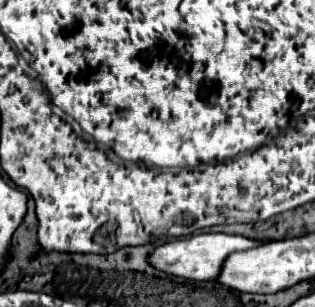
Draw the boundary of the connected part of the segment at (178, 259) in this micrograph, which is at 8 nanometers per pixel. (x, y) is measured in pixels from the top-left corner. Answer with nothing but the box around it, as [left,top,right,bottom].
[147,233,261,280]

